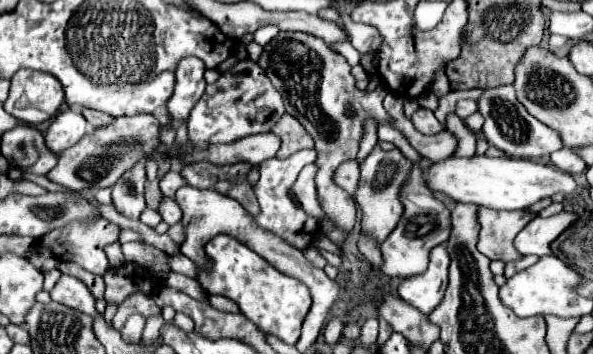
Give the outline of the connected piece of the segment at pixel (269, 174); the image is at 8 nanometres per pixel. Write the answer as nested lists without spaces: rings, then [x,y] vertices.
[[[303,149],[299,153],[293,153],[287,159],[267,159],[259,165],[259,181],[255,185],[255,197],[259,201],[260,213],[254,217],[257,224],[263,224],[263,228],[271,232],[278,232],[281,237],[285,237],[285,241],[297,249],[307,249],[307,245],[315,239],[319,223],[315,219],[311,219],[307,213],[303,213],[303,209],[297,207],[297,203],[291,199],[291,187],[299,175],[299,171],[309,165],[315,163],[317,159],[317,151],[315,149]]]

